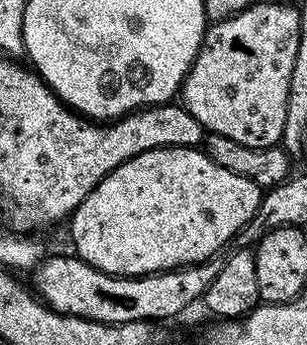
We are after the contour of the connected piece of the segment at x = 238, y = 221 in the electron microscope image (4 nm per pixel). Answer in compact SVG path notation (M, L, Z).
M162 148L161 150L142 152L138 156L126 160L126 164L114 168L114 172L107 174L98 184L98 188L94 188L94 192L90 192L90 196L86 196L86 200L82 200L82 204L78 204L78 208L71 214L72 242L76 245L74 254L75 257L80 258L94 268L98 268L102 272L121 274L127 278L138 278L141 274L157 274L163 270L179 270L182 266L193 266L195 262L206 262L210 258L217 257L221 253L219 250L231 238L233 241L239 235L240 229L254 216L261 197L261 187L256 186L250 180L246 180L246 176L238 176L234 172L214 164L214 160L210 160L207 154L199 149Z

